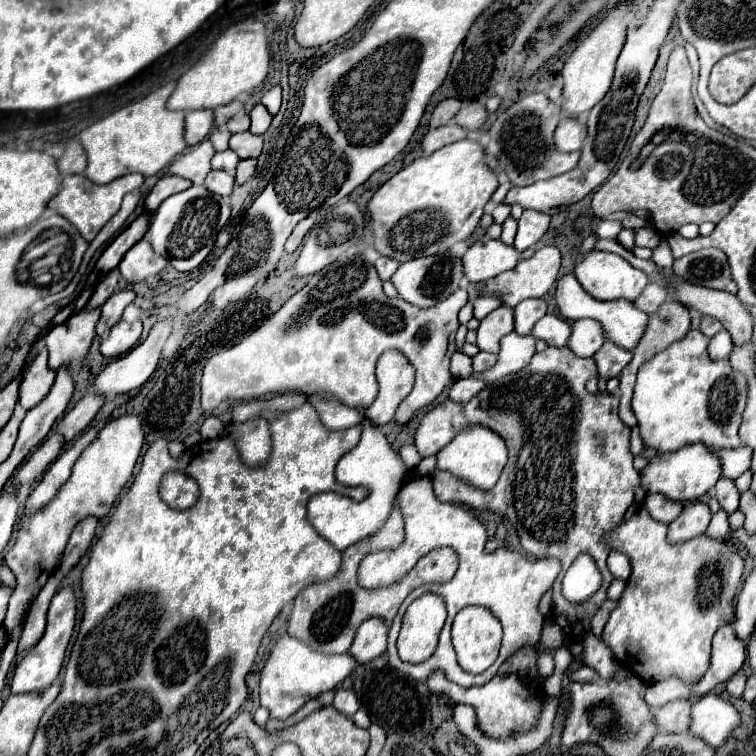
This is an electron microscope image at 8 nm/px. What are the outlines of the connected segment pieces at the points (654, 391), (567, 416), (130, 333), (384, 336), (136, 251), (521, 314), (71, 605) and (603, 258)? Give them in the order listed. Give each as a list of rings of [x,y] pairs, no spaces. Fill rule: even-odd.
[[[689,330],[683,340],[671,344],[639,368],[633,412],[647,448],[675,452],[693,442],[703,442],[711,448],[741,446],[737,428],[747,396],[745,376],[733,372],[729,360],[711,360],[707,356],[707,342],[709,338],[699,330]]]
[[[549,346],[543,352],[537,352],[523,370],[489,384],[489,388],[481,390],[469,402],[461,404],[461,402],[445,400],[437,404],[433,410],[429,410],[423,416],[415,432],[415,448],[423,458],[437,454],[443,446],[447,446],[453,440],[459,428],[467,424],[483,424],[505,440],[509,448],[509,460],[495,488],[490,491],[469,488],[469,484],[465,484],[450,474],[449,481],[432,481],[434,493],[442,502],[463,502],[471,506],[473,510],[489,510],[507,518],[515,526],[521,546],[527,554],[537,556],[537,558],[557,558],[563,566],[553,584],[553,616],[557,624],[565,628],[567,632],[573,620],[583,620],[585,622],[583,642],[601,642],[593,638],[593,634],[589,632],[589,618],[607,598],[605,588],[613,580],[605,564],[607,554],[611,552],[607,544],[607,534],[615,530],[617,526],[621,526],[629,518],[629,514],[637,510],[633,508],[633,504],[639,504],[645,496],[645,490],[641,488],[639,472],[633,468],[633,454],[629,450],[631,430],[617,416],[617,406],[619,406],[617,396],[611,396],[611,394],[593,396],[585,390],[587,380],[595,376],[599,374],[597,374],[597,366],[593,364],[593,358],[579,358],[579,356],[573,356],[573,352],[569,354],[567,348]],[[581,552],[589,552],[593,556],[597,568],[601,570],[603,586],[589,600],[575,604],[563,598],[561,578],[565,570],[571,566],[571,562],[577,558],[577,554]]]
[[[121,320],[119,324],[115,324],[107,336],[107,340],[101,342],[101,354],[107,358],[117,358],[123,356],[125,352],[129,352],[137,340],[141,336],[141,322],[125,322]]]
[[[359,256],[359,268],[355,260],[343,266],[331,264],[329,268],[323,268],[319,274],[315,274],[303,290],[291,296],[285,302],[285,306],[279,312],[275,312],[269,320],[265,320],[263,326],[259,326],[249,338],[207,360],[203,368],[203,378],[201,378],[203,410],[211,414],[211,410],[227,398],[255,400],[267,394],[283,394],[289,390],[291,392],[297,390],[301,394],[327,392],[339,398],[347,406],[369,408],[379,391],[375,375],[377,358],[381,356],[381,352],[395,348],[395,350],[401,350],[409,358],[409,362],[415,366],[413,390],[401,402],[395,414],[395,422],[407,422],[409,418],[413,418],[415,412],[419,412],[421,408],[427,408],[453,382],[453,376],[449,372],[449,358],[455,350],[451,334],[455,336],[459,328],[457,312],[465,304],[467,304],[467,292],[459,288],[447,300],[431,308],[417,308],[401,298],[387,298],[381,290],[381,280],[373,264],[365,262],[363,256]],[[363,306],[367,306],[367,316],[361,310]]]
[[[143,238],[133,248],[127,250],[119,264],[119,272],[127,282],[141,282],[149,276],[159,274],[167,266],[167,260],[163,256],[157,256],[151,248],[151,244]]]
[[[529,298],[519,302],[515,308],[515,332],[517,334],[529,334],[533,324],[547,314],[547,304],[541,298]]]
[[[61,588],[49,606],[49,614],[47,614],[47,628],[43,634],[43,640],[37,642],[27,654],[25,658],[19,662],[19,666],[15,668],[13,680],[11,680],[11,692],[13,694],[27,694],[27,692],[43,692],[47,690],[53,680],[57,678],[61,666],[63,666],[63,658],[65,658],[65,650],[67,644],[71,640],[73,634],[73,626],[75,626],[75,594],[71,588]]]
[[[591,250],[587,252],[577,264],[575,264],[575,278],[579,284],[597,300],[615,300],[615,298],[625,298],[625,300],[635,300],[641,290],[647,284],[647,274],[641,270],[633,268],[627,260],[623,260],[617,254],[601,252],[601,250]]]

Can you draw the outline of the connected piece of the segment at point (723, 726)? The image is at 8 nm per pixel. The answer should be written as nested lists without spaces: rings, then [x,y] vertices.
[[[715,692],[705,694],[691,706],[689,732],[713,748],[721,746],[737,724],[739,712],[735,706],[719,698]]]

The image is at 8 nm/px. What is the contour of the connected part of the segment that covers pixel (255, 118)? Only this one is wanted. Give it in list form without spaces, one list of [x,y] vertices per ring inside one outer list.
[[[257,104],[253,106],[251,110],[251,132],[253,134],[263,134],[271,124],[271,114],[267,112],[267,108],[263,104]]]

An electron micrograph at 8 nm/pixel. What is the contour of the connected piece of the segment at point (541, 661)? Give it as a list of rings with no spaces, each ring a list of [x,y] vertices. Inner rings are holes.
[[[545,653],[539,654],[537,660],[538,673],[540,676],[547,678],[553,674],[555,664],[553,656],[546,656]]]

